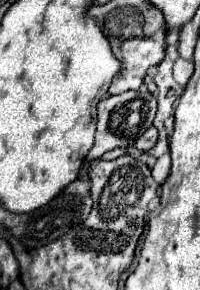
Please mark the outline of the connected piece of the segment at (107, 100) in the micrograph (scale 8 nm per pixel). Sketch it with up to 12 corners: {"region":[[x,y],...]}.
{"region":[[138,91],[98,103],[96,143],[86,159],[134,143],[156,117],[156,97]]}

